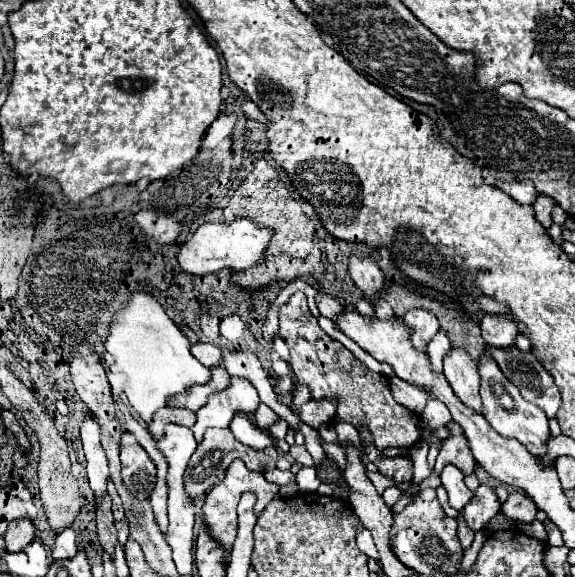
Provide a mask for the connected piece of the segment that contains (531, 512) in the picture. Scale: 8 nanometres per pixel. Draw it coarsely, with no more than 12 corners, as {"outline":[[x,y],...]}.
{"outline":[[525,493],[509,495],[501,511],[509,519],[531,523],[537,507]]}

